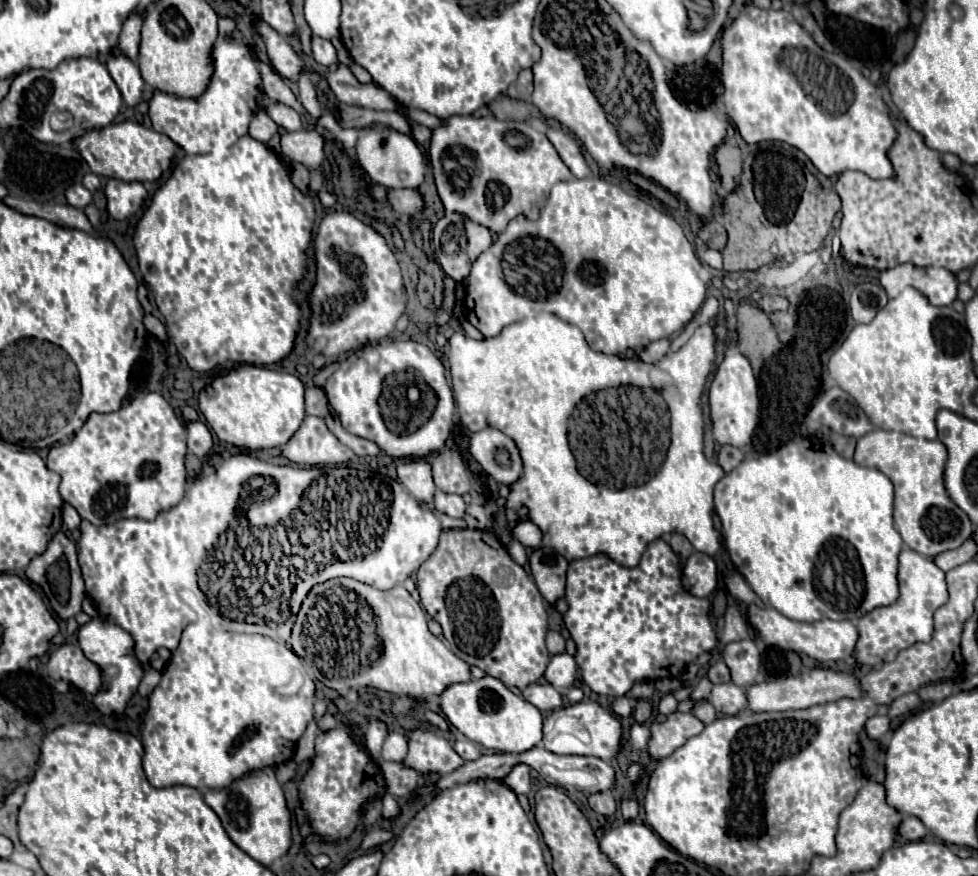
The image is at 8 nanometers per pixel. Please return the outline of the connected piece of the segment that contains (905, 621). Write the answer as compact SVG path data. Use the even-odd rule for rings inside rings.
M906 547L900 553L898 583L900 583L900 597L894 605L878 607L858 621L860 639L856 643L856 659L862 665L874 667L886 661L894 661L902 649L908 649L918 641L928 641L934 633L934 613L948 599L948 585L944 571L938 569L932 559Z

